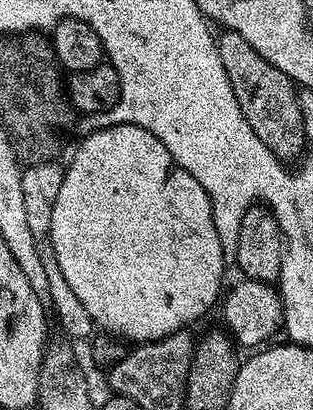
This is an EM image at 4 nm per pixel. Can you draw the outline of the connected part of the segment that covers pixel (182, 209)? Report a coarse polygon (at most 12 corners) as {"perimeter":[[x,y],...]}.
{"perimeter":[[137,125],[67,162],[52,240],[105,334],[221,296],[208,192]]}

